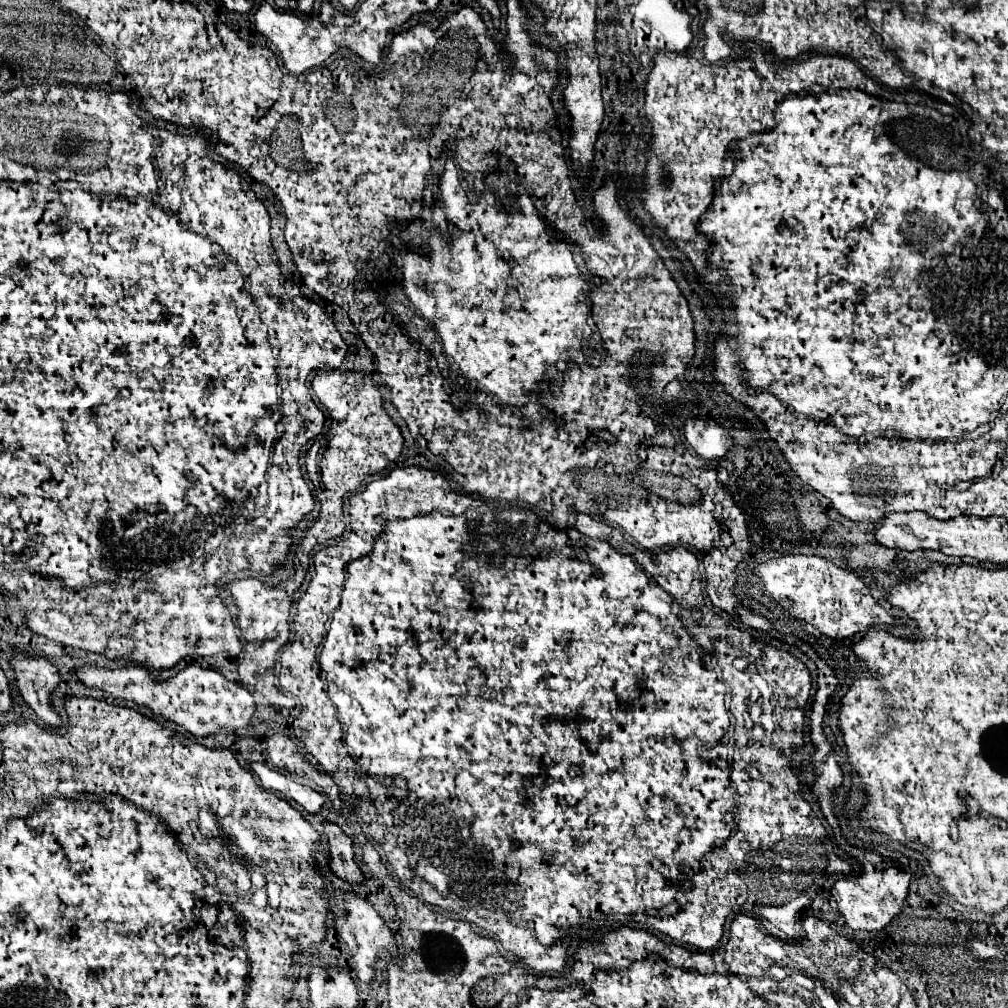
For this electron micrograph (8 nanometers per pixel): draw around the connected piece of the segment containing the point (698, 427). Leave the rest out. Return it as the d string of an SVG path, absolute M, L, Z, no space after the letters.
M687 419L683 423L687 443L703 459L723 459L733 447L733 437L717 421L709 419Z

